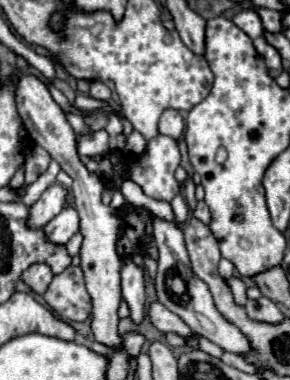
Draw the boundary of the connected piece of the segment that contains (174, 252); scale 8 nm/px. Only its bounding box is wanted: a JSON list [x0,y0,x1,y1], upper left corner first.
[152,216,252,356]

